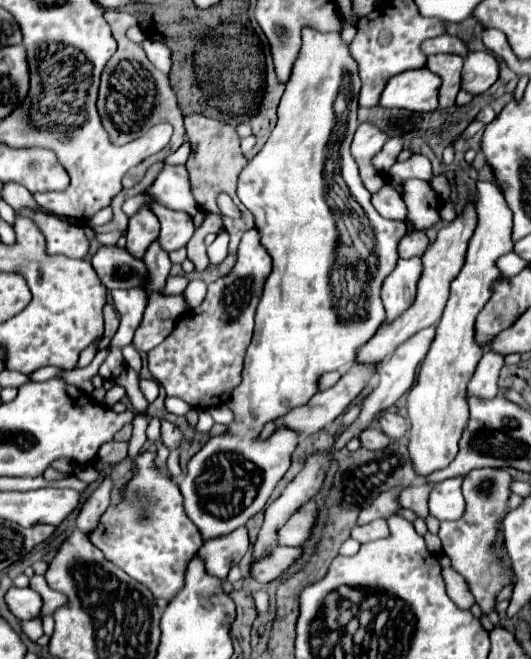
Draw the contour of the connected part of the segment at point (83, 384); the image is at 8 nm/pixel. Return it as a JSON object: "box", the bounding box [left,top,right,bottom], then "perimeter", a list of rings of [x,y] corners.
{"box":[64,345,110,395],"perimeter":[[[106,345],[104,349],[100,349],[98,353],[96,353],[96,357],[94,357],[94,361],[88,365],[88,367],[84,367],[84,369],[72,369],[72,371],[64,371],[64,379],[68,381],[68,383],[72,383],[72,385],[76,385],[80,391],[84,391],[86,395],[90,395],[92,391],[94,391],[94,385],[92,385],[92,377],[98,373],[98,367],[100,367],[100,363],[108,357],[108,353],[110,353],[110,345]]]}

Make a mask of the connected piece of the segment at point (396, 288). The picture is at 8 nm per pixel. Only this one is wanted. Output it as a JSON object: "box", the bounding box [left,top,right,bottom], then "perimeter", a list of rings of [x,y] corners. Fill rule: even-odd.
{"box":[382,257,422,319],"perimeter":[[[418,257],[400,259],[396,269],[384,279],[382,301],[386,307],[386,319],[396,319],[408,305],[412,305],[416,295],[416,283],[422,273],[422,263]]]}

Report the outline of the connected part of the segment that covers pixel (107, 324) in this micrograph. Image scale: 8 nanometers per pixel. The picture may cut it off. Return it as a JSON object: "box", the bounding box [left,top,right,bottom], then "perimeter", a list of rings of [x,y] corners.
{"box":[104,303,118,337],"perimeter":[[[110,303],[104,305],[104,337],[112,337],[118,329],[118,315]]]}

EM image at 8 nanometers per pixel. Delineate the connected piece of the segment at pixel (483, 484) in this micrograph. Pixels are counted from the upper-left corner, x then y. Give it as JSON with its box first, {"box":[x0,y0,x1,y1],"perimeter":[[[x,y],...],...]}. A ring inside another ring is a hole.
{"box":[438,469,512,614],"perimeter":[[[472,469],[462,483],[462,493],[466,499],[466,511],[458,521],[442,521],[438,537],[442,539],[442,549],[450,557],[452,567],[466,579],[468,587],[474,595],[482,612],[488,614],[496,609],[496,593],[510,583],[512,565],[504,547],[492,549],[492,541],[496,541],[496,529],[500,517],[506,515],[506,501],[510,495],[512,477],[502,469]]]}

